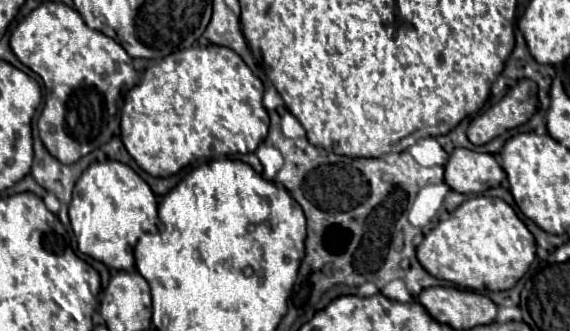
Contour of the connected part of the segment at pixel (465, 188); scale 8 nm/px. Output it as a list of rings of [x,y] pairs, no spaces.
[[[456,148],[444,166],[444,182],[462,194],[482,194],[498,186],[504,178],[506,172],[492,154],[466,148]]]

